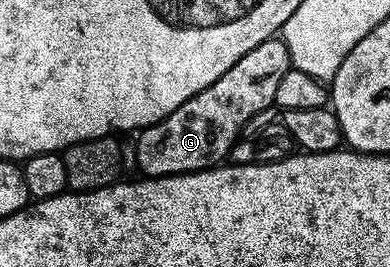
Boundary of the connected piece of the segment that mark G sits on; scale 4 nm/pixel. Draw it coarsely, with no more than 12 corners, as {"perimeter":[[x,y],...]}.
{"perimeter":[[253,46],[134,137],[147,178],[222,165],[292,68]]}

